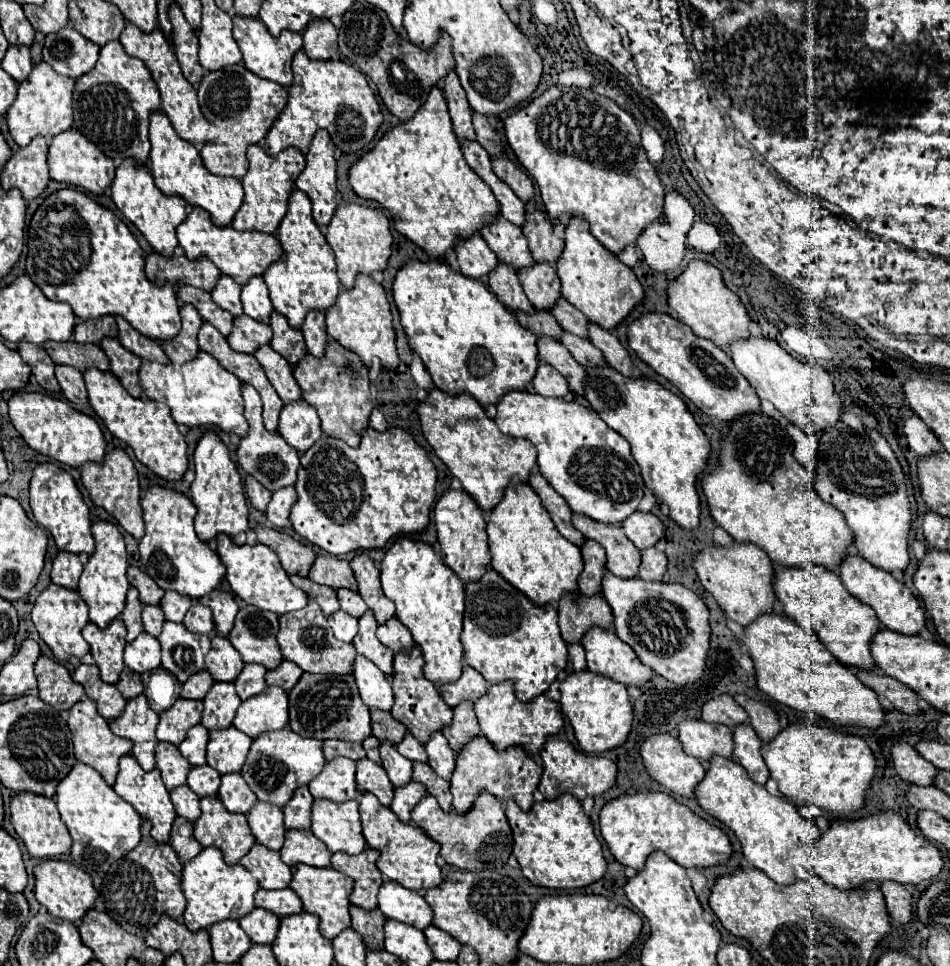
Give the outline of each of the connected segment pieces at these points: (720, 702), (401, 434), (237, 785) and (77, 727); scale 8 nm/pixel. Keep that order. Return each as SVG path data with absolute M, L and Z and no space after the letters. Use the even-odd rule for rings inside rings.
M728 694L710 698L702 708L702 718L704 718L704 722L724 724L730 728L736 728L738 724L748 722L748 714Z
M366 428L362 432L362 442L358 448L350 448L346 442L342 440L336 440L336 438L330 438L330 436L322 436L310 450L306 450L302 456L300 456L300 470L298 470L298 480L296 480L296 492L298 492L298 502L292 506L292 514L290 514L290 520L292 520L292 526L294 530L310 544L318 546L320 550L332 554L332 556L344 556L348 552L354 552L354 550L372 550L372 548L384 548L392 538L398 538L398 536L408 536L408 534L420 534L428 528L430 524L430 510L432 510L432 504L436 500L436 468L434 464L430 462L428 454L424 452L424 448L420 448L414 438L410 434L406 434L402 428L388 428L386 432L376 432L372 428Z
M238 772L222 776L222 786L220 786L218 798L222 800L224 808L232 814L248 814L252 810L252 806L256 806L256 802L258 802L256 794L248 788L248 784L244 782L244 778Z
M80 700L76 706L70 708L70 718L68 718L68 728L72 732L72 742L74 742L74 756L78 758L78 762L88 764L92 768L98 770L98 774L106 780L108 786L114 786L116 782L116 774L118 774L118 760L122 756L128 756L132 750L132 742L118 738L116 734L112 734L108 720L104 720L98 710L96 710L96 702L92 700Z

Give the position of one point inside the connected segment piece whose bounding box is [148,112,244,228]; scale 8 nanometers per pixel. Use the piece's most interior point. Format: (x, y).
(175, 165)

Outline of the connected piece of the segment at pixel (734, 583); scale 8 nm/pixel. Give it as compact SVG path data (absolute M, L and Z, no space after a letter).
M734 542L732 548L706 548L694 558L694 568L702 586L716 598L718 606L740 626L752 624L758 616L774 612L776 594L772 588L774 582L774 566L768 554L752 544Z

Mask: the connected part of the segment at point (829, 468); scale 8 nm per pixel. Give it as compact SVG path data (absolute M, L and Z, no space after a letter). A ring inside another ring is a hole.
M838 424L820 436L818 448L816 492L824 502L844 514L854 532L858 554L886 572L904 572L910 562L910 502L906 496L904 472L884 436L876 430L858 434L852 428Z

